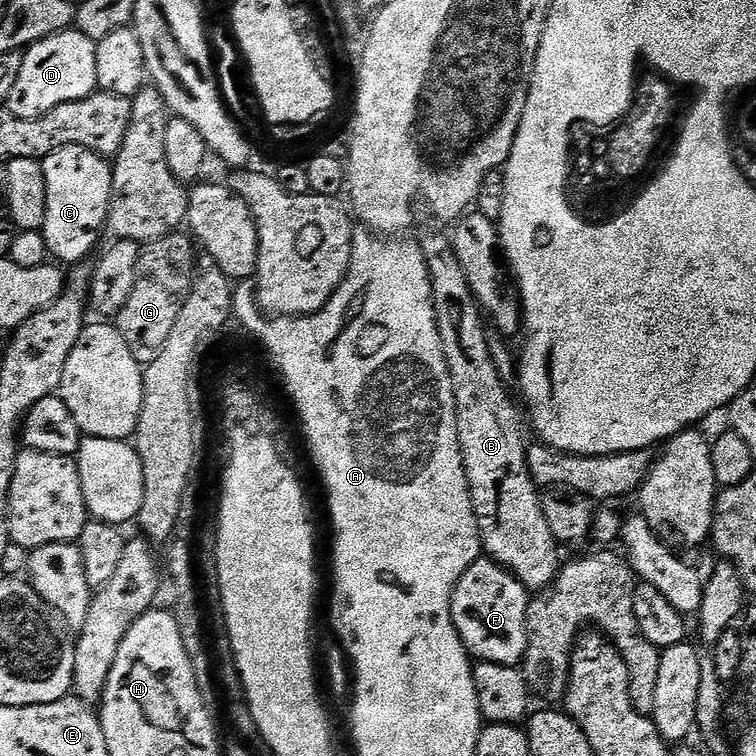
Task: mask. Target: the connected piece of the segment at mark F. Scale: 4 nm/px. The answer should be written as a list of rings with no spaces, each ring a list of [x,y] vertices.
[[[487,558],[475,560],[466,570],[466,574],[462,574],[462,578],[452,595],[452,621],[469,657],[485,664],[517,667],[523,661],[528,645],[526,614],[528,613],[529,599],[529,589],[517,582],[516,577],[511,576],[501,564],[495,564],[494,561]]]

